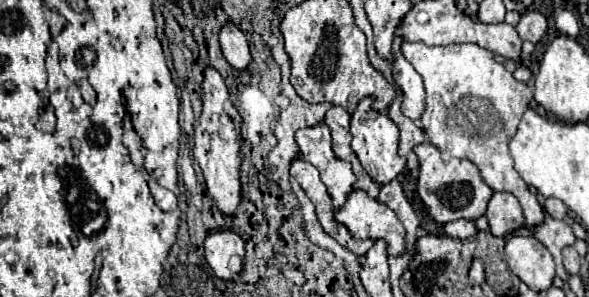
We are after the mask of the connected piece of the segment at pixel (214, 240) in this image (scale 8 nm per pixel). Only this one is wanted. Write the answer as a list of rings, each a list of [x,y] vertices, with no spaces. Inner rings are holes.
[[[216,228],[210,230],[204,240],[204,254],[206,262],[210,264],[210,268],[218,278],[232,280],[236,278],[236,274],[230,270],[228,262],[232,256],[244,258],[244,242],[230,228]]]

